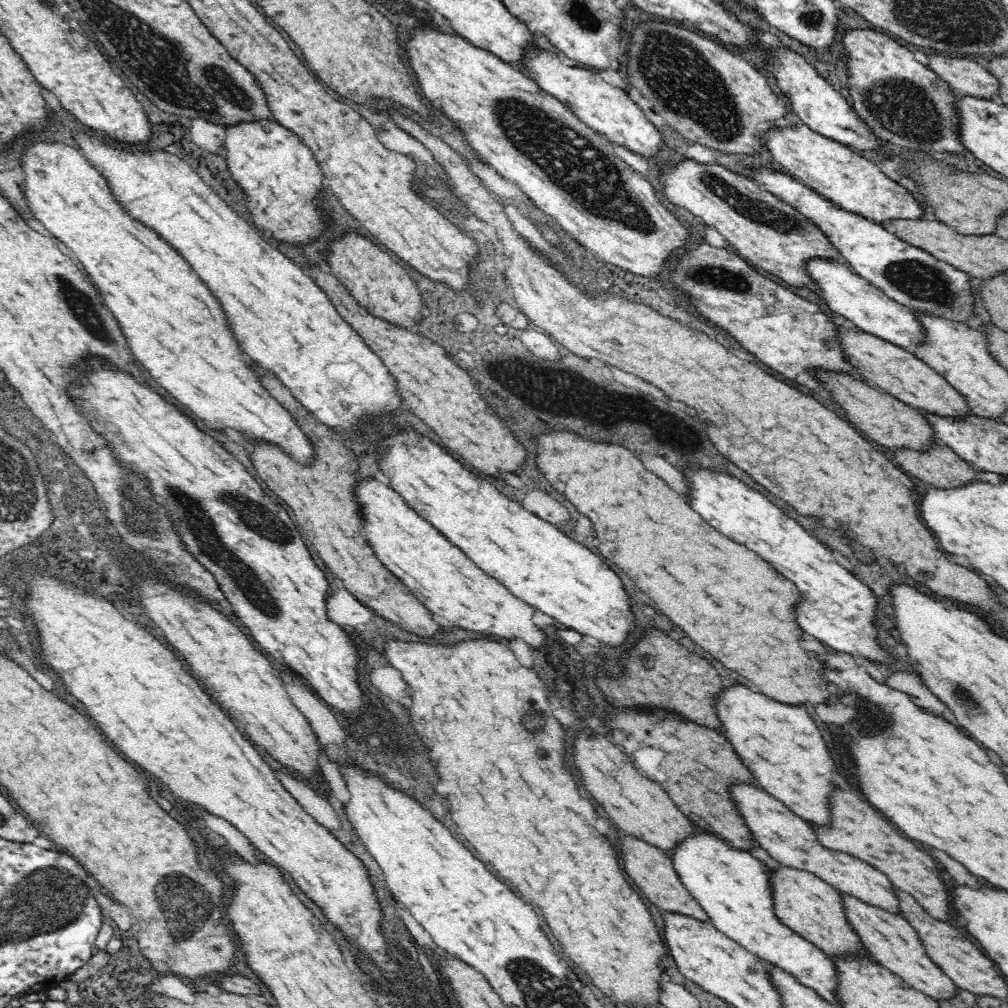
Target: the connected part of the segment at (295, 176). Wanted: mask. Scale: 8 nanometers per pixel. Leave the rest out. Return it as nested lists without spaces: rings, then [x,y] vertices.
[[[271,118],[260,120],[242,120],[224,126],[223,148],[232,178],[246,192],[246,204],[252,212],[255,225],[260,230],[270,230],[274,238],[290,242],[290,244],[308,244],[310,240],[318,240],[328,230],[328,220],[318,208],[318,192],[322,190],[323,174],[312,151],[302,139],[288,127],[282,126]]]

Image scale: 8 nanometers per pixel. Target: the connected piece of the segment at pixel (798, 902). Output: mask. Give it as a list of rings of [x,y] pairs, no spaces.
[[[778,864],[777,868],[768,868],[768,889],[772,893],[772,907],[774,907],[776,919],[782,925],[787,926],[796,934],[822,949],[829,956],[844,956],[844,954],[848,956],[852,952],[853,954],[870,955],[868,949],[862,945],[860,937],[856,935],[850,923],[846,921],[844,905],[842,905],[842,897],[840,897],[838,889],[830,886],[814,873]]]

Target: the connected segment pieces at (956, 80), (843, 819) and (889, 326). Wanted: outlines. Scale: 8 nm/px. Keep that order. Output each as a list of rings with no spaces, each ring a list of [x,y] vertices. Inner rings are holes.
[[[925,51],[925,55],[927,58],[926,66],[928,69],[934,71],[938,77],[946,81],[956,93],[974,97],[977,96],[978,98],[996,99],[996,77],[993,77],[992,74],[988,73],[981,60],[973,57],[970,59],[964,57],[952,58],[951,56],[940,54],[937,51],[933,54]]]
[[[834,790],[828,800],[830,800],[829,806],[832,806],[828,824],[815,824],[815,822],[811,824],[819,844],[834,851],[845,852],[876,867],[888,877],[896,889],[903,890],[914,897],[923,909],[932,914],[933,918],[940,920],[952,918],[948,890],[946,886],[942,886],[940,870],[936,868],[930,856],[926,856],[912,842],[902,838],[882,814],[878,814],[868,802],[860,800],[854,792]]]
[[[812,256],[806,260],[806,273],[816,284],[816,292],[828,308],[853,322],[860,331],[890,341],[904,349],[916,346],[925,339],[922,326],[911,310],[885,295],[883,290],[870,284],[856,274],[848,263],[841,259]]]

